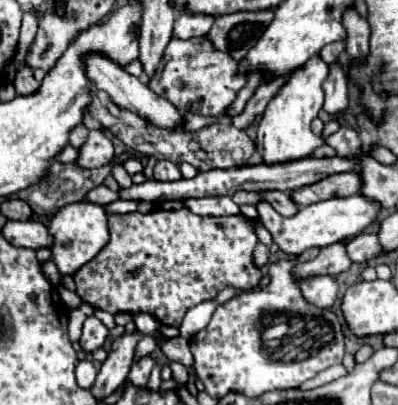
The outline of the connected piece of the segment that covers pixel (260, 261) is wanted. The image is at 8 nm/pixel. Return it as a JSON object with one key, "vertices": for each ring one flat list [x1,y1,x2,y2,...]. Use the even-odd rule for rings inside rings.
{"vertices":[[257,243,253,257,255,257,255,265,257,265,259,269,263,269,265,265,269,265,269,249,267,249,263,243]]}

